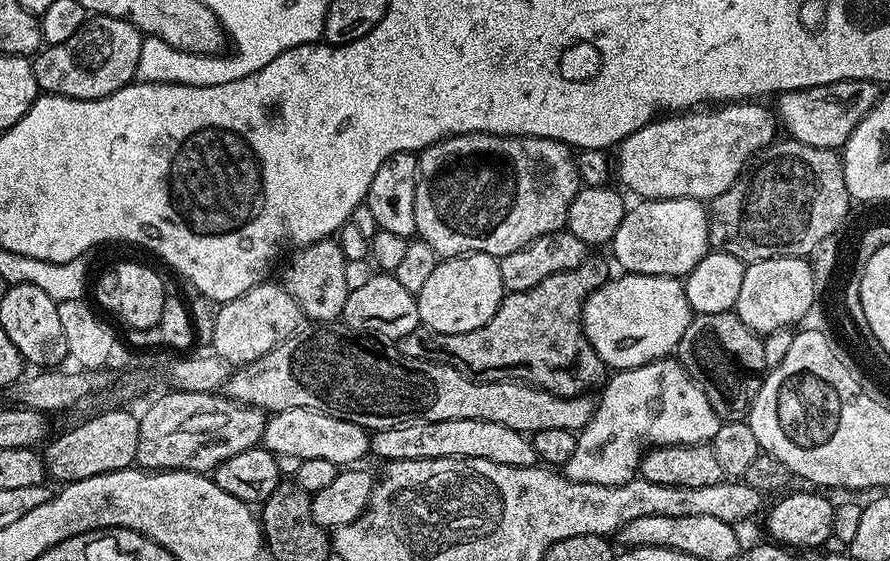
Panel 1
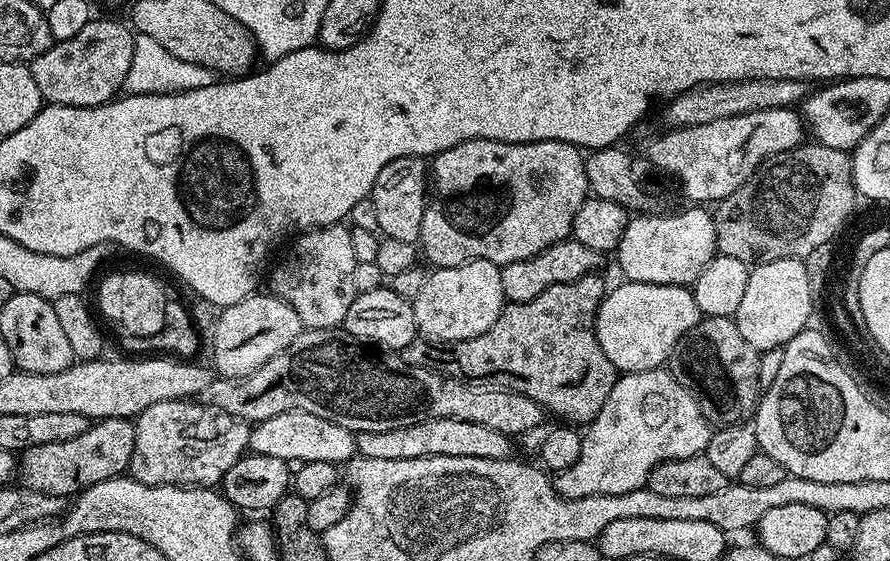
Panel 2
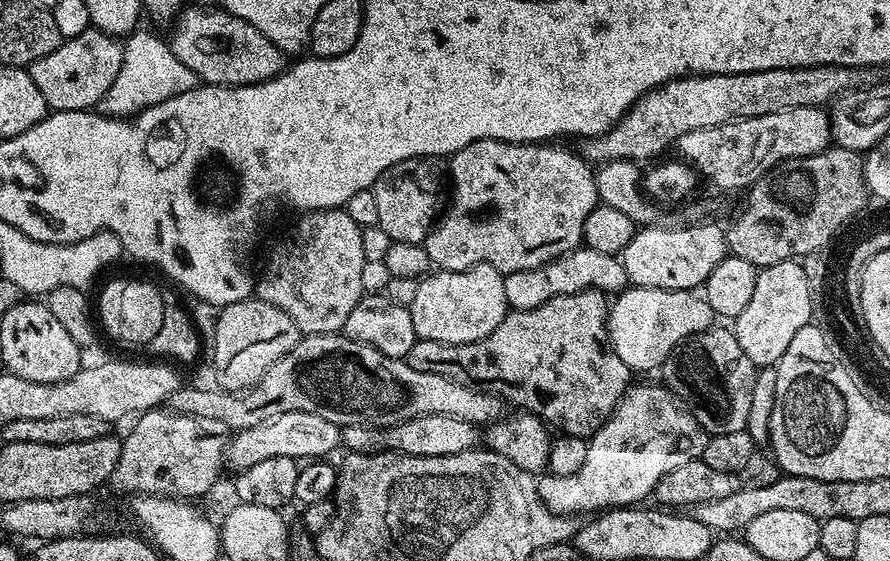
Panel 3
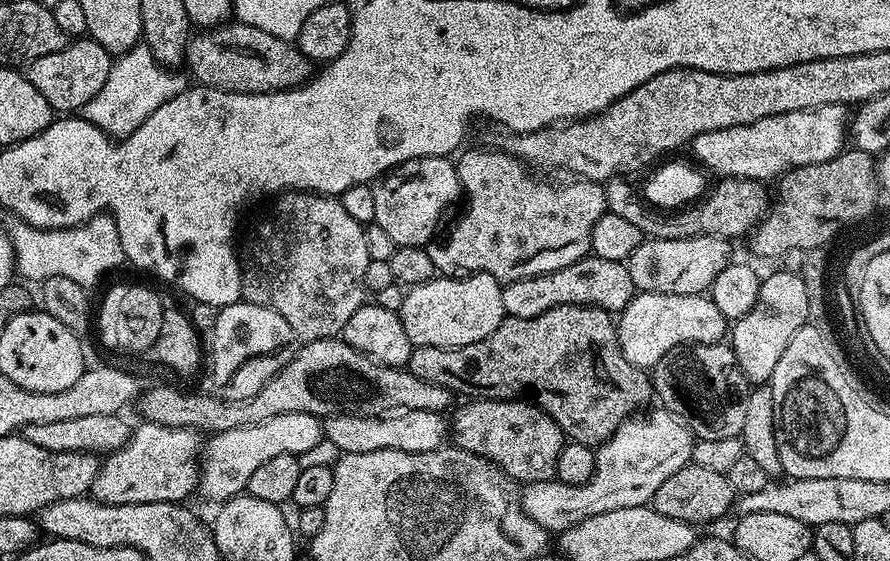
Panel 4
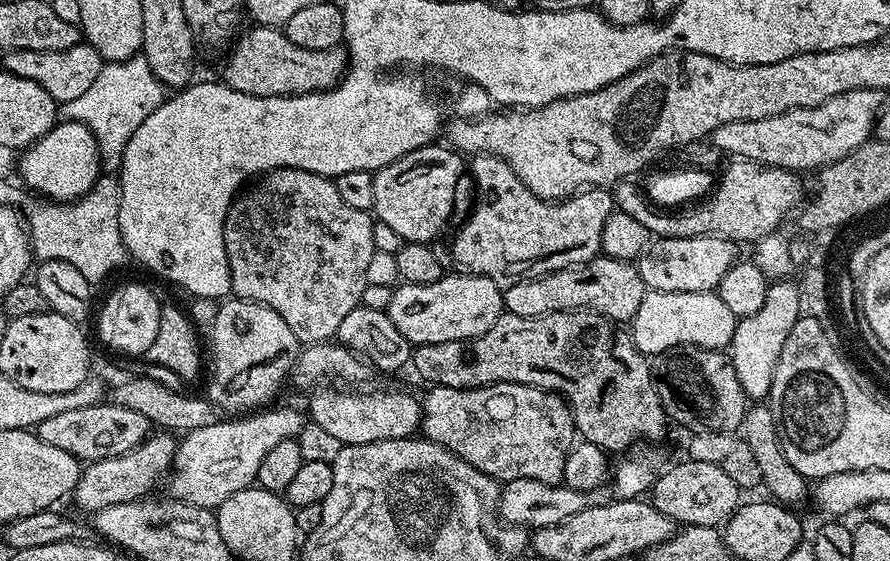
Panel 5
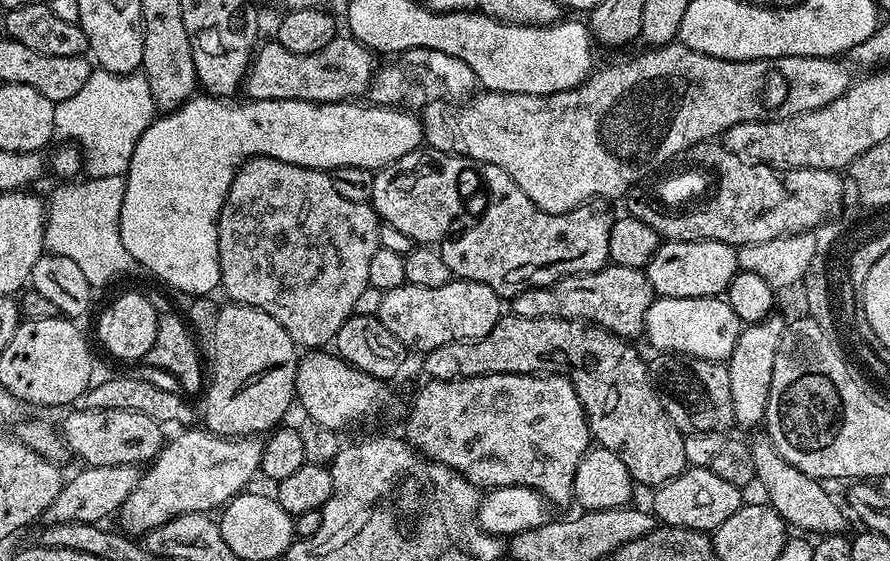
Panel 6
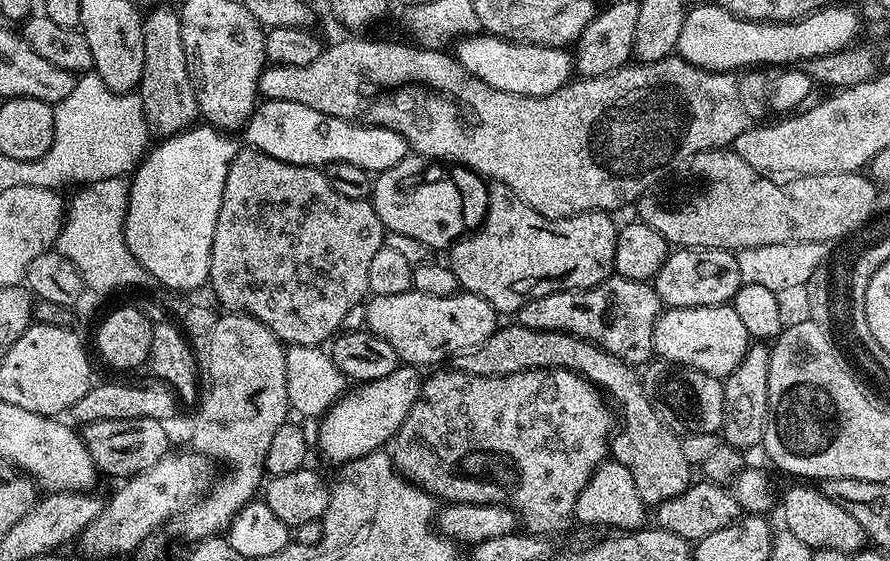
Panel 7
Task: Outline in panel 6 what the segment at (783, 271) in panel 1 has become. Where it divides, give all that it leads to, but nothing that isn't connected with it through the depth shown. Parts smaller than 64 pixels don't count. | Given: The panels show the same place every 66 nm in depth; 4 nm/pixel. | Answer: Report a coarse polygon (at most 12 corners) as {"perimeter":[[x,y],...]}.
{"perimeter":[[786,320],[741,327],[728,355],[733,421],[764,424]]}

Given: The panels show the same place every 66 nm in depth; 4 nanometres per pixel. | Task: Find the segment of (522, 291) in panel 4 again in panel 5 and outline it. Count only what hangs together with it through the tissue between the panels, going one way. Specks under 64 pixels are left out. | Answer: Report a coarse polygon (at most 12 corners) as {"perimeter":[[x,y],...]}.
{"perimeter":[[599,255],[503,289],[515,316],[587,310],[631,321],[640,269]]}

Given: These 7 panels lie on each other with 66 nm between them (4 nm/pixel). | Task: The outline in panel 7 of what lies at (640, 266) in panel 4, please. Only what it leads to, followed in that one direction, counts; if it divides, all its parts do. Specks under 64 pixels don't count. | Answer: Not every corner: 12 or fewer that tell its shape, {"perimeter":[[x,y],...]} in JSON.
{"perimeter":[[676,248],[658,270],[661,305],[727,304],[740,289],[736,252]]}

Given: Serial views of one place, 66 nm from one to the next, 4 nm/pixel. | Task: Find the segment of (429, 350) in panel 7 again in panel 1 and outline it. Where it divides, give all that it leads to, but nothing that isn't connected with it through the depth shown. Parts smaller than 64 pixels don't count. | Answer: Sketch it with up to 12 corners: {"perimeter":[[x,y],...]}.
{"perimeter":[[499,259],[437,262],[415,298],[423,327],[466,334],[505,295]]}

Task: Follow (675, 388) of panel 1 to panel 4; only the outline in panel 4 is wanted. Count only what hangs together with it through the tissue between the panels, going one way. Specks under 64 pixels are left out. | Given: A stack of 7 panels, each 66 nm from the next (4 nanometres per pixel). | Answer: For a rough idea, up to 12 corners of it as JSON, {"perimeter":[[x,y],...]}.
{"perimeter":[[663,406],[622,422],[570,486],[523,485],[550,534],[648,504],[688,465],[692,431]]}

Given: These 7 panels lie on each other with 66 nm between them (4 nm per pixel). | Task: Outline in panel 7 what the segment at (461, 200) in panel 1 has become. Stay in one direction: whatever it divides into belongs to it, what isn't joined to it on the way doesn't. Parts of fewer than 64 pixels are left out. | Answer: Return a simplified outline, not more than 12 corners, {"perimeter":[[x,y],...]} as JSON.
{"perimeter":[[493,183],[451,245],[497,313],[614,272],[607,211],[551,220]]}

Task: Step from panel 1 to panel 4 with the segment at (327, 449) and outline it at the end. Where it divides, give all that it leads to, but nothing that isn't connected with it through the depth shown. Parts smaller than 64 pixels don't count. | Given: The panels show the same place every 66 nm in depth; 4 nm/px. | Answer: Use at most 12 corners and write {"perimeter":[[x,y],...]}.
{"perimeter":[[278,414],[207,441],[199,495],[228,501],[278,454],[325,439],[321,417]]}

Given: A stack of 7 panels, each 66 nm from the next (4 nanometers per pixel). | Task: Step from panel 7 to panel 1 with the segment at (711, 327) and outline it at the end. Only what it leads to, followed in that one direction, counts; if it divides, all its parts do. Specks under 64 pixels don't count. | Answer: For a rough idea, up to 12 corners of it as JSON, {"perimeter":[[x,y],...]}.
{"perimeter":[[620,274],[588,295],[584,333],[609,369],[675,353],[684,280]]}

